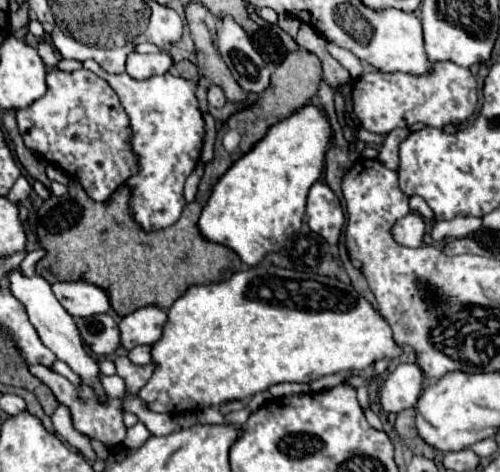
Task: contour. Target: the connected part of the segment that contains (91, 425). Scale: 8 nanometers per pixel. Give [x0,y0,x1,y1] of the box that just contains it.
[30,366,126,452]

